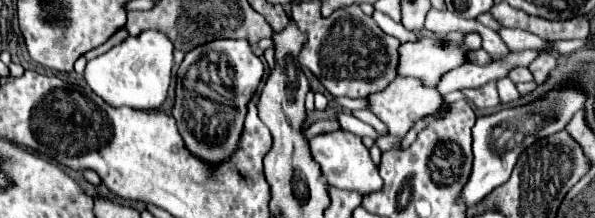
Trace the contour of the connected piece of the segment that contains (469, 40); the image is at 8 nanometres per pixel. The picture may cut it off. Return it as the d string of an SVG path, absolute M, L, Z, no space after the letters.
M468 33L464 37L464 49L450 47L432 37L418 37L416 41L398 47L398 75L414 77L422 81L422 85L438 85L440 77L462 65L466 61L466 53L480 49L480 43L482 39L476 33Z

